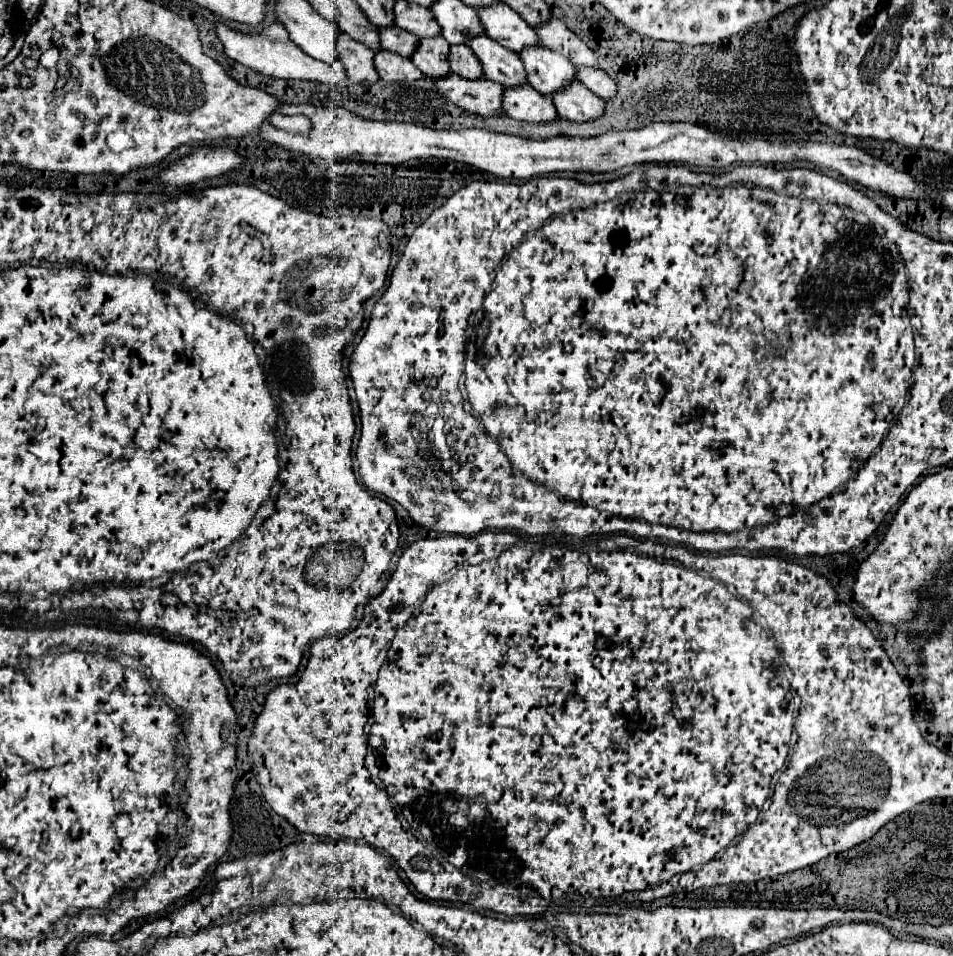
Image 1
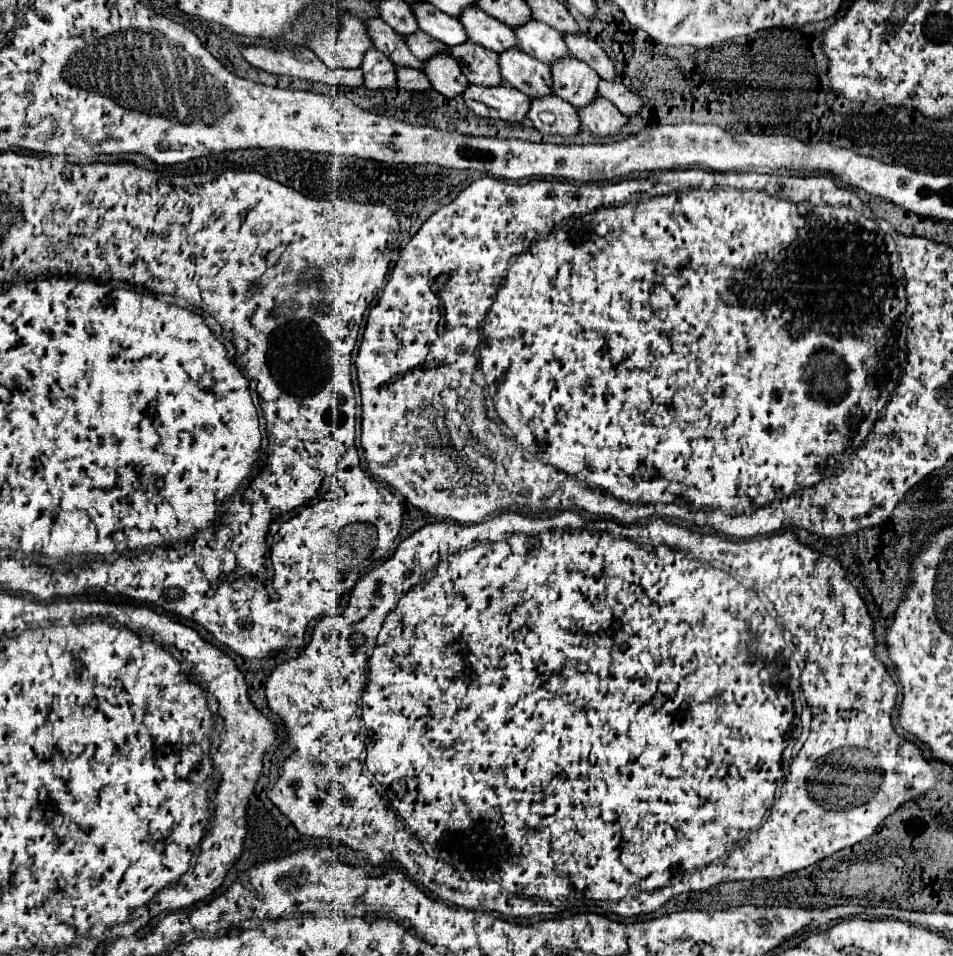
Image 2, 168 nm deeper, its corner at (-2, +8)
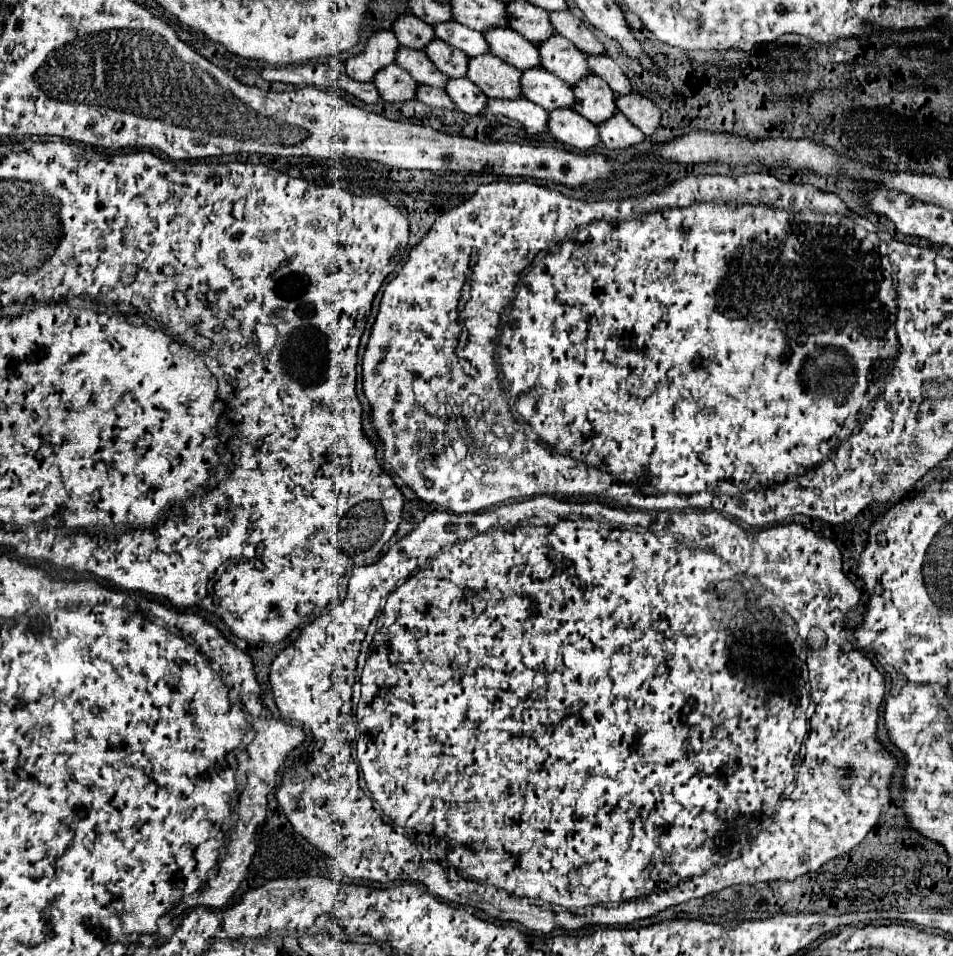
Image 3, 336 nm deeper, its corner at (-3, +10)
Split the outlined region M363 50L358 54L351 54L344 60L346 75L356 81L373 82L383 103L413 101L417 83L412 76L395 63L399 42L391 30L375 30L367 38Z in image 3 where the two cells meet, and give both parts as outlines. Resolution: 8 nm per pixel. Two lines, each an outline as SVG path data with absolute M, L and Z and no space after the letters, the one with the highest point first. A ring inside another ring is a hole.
M375 30L363 50L344 60L346 75L356 81L373 82L378 69L395 63L399 42L391 30Z
M396 63L378 69L373 83L383 103L413 101L417 83L412 76Z

